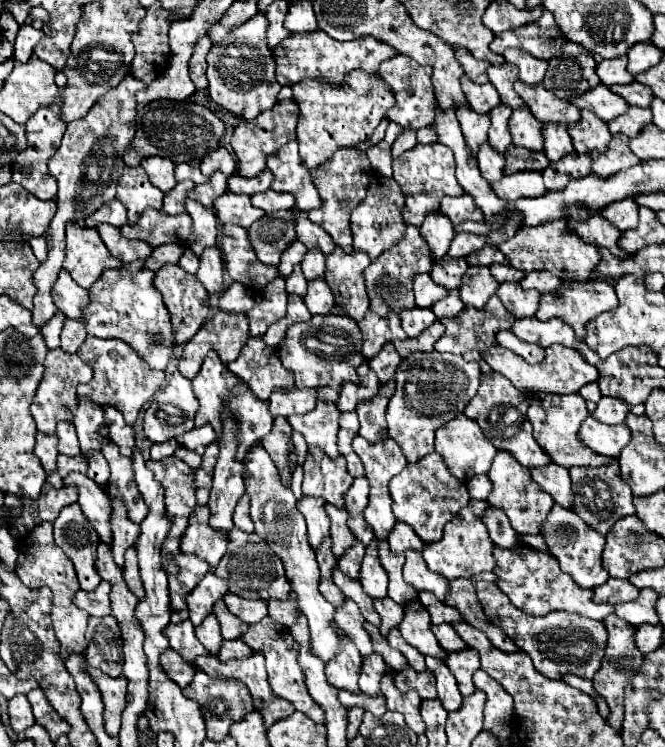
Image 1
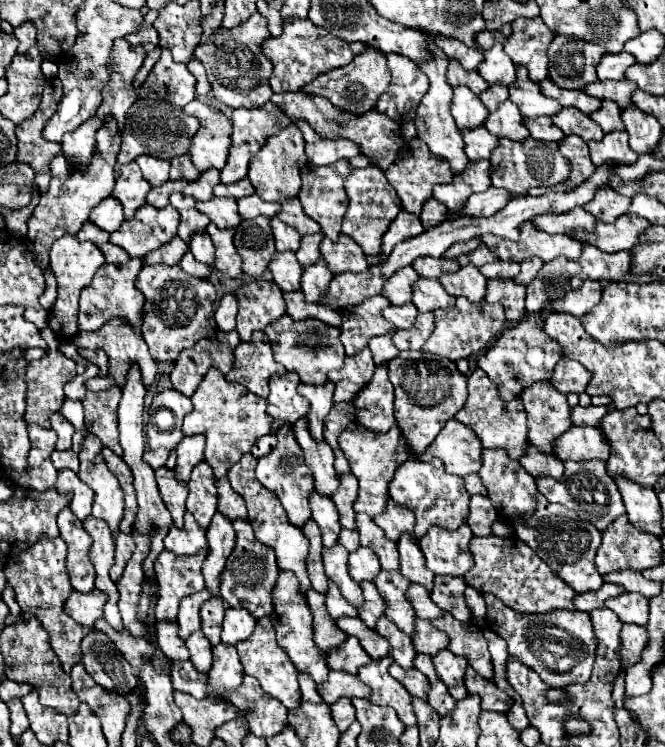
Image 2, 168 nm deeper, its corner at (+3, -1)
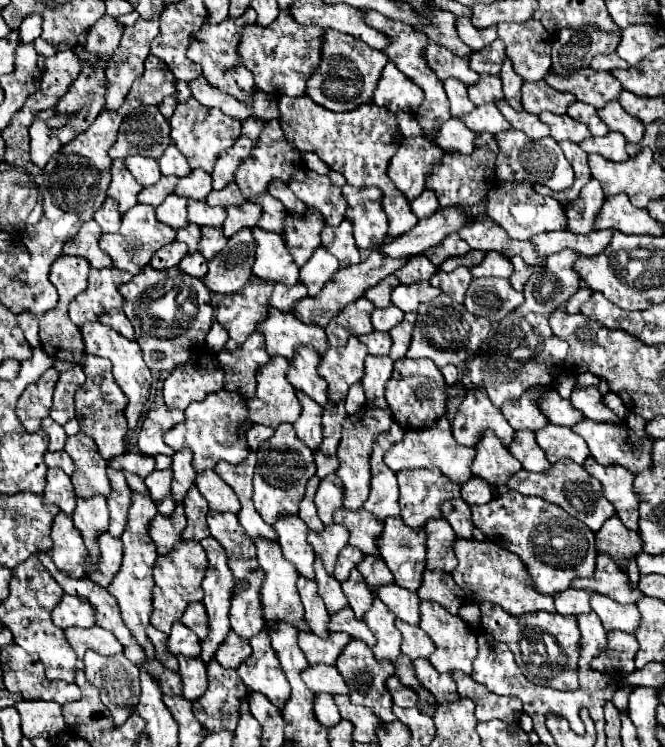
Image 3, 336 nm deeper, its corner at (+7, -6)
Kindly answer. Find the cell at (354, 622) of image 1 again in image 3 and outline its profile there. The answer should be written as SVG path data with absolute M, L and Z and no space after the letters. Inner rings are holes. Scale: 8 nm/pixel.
M320 559L314 561L314 569L316 569L316 583L318 583L318 595L324 599L326 607L330 613L334 611L340 611L342 607L348 605L344 593L342 593L342 587L340 587L340 581L336 581L332 575L328 575L324 571L324 565L320 563Z

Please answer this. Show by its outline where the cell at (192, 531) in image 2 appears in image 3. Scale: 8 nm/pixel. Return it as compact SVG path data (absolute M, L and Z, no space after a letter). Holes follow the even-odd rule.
M176 503L176 509L170 517L158 513L152 519L152 523L148 523L148 533L152 541L156 543L158 555L166 555L168 551L172 551L174 545L182 541L180 533L184 531L184 527L186 527L186 517L184 517L182 503Z

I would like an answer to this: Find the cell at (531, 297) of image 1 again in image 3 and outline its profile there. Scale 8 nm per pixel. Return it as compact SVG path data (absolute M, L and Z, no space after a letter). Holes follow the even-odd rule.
M480 277L472 279L464 297L464 307L472 315L482 315L490 319L490 323L498 323L522 305L522 301L524 295L516 291L508 279Z

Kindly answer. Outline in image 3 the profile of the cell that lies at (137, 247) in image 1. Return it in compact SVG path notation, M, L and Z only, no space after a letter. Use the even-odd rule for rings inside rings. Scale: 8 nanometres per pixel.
M90 221L80 229L80 233L74 239L64 243L62 253L84 257L90 263L90 267L94 267L94 269L112 267L112 259L98 247L98 237L100 237L100 229L94 221Z

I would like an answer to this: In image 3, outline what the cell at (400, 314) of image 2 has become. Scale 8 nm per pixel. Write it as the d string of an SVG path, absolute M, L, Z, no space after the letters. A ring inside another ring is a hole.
M394 305L372 311L372 325L376 331L390 331L396 323L402 323L402 319L404 319L404 313Z

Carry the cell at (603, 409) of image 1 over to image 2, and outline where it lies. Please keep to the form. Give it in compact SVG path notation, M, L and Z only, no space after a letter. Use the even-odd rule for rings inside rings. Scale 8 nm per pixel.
M574 406L572 408L572 422L574 426L600 426L600 418L608 414L608 406Z

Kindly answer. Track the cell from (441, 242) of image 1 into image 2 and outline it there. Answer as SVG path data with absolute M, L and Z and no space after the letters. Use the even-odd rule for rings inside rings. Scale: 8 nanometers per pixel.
M430 198L424 208L422 208L422 214L420 214L420 220L422 220L422 226L424 230L430 230L434 226L438 226L444 218L446 218L448 210L444 210L444 204L440 204L438 200Z

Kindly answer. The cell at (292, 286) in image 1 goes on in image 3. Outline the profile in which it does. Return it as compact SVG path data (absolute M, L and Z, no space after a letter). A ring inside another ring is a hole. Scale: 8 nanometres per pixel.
M258 225L252 229L254 241L256 241L256 255L252 273L258 279L270 281L270 283L284 283L284 285L296 285L298 279L298 265L294 263L286 241L282 235L272 235L270 231L260 229Z

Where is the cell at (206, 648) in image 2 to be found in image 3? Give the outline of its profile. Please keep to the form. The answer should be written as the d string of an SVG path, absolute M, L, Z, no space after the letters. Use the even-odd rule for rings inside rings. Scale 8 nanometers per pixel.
M178 655L178 675L182 679L182 697L196 701L206 691L206 667L200 657Z

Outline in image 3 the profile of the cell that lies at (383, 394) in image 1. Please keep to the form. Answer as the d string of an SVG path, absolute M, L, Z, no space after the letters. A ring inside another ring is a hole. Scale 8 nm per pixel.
M368 355L366 359L366 369L364 369L364 379L362 385L366 389L366 403L372 407L386 407L384 399L384 387L388 377L392 375L394 361L390 357L376 357Z

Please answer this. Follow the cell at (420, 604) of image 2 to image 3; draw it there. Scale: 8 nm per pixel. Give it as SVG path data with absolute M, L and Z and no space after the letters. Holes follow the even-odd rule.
M390 583L388 587L376 587L376 595L384 605L388 605L388 609L400 621L404 621L408 625L418 625L418 621L420 621L420 613L418 613L420 599L416 593Z

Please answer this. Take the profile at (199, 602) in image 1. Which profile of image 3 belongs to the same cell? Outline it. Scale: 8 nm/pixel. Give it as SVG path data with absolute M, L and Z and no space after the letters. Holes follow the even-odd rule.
M180 621L172 627L170 639L168 639L168 651L172 655L188 655L198 657L200 655L200 639L194 635L194 631L188 631Z

